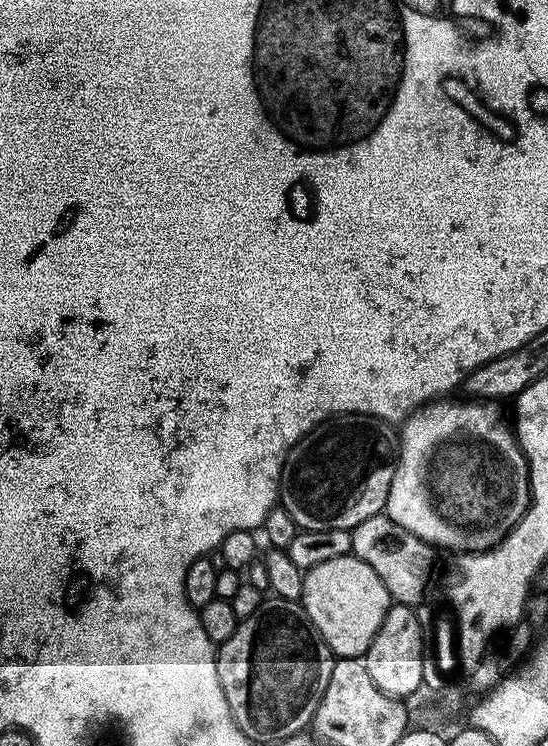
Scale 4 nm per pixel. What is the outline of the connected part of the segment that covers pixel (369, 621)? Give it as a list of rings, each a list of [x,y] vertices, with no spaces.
[[[351,554],[342,558],[330,558],[330,562],[322,562],[318,566],[304,572],[304,595],[302,597],[304,610],[312,619],[312,624],[320,632],[328,648],[336,658],[360,658],[368,651],[370,642],[378,634],[382,622],[390,607],[390,597],[382,578],[366,566],[358,557]]]

